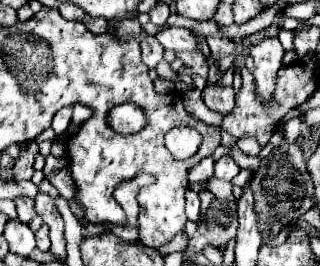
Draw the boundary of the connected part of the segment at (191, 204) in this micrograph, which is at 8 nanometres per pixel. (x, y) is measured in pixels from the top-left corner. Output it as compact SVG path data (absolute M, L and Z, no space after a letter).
M186 191L186 217L190 221L198 221L200 217L200 199L198 199L198 193L194 191Z

